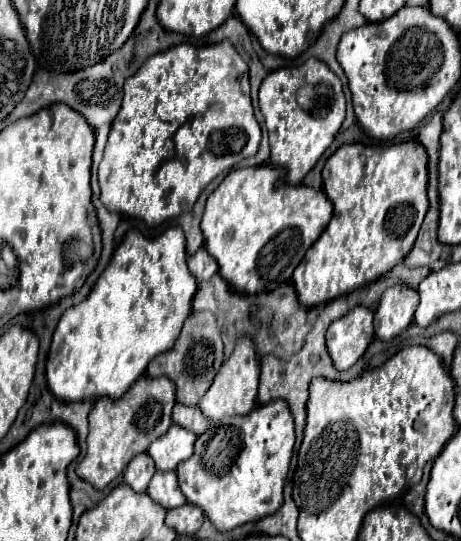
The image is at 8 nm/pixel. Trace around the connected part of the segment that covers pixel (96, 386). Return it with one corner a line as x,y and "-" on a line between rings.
170,227
156,239
146,239
138,229
126,233
90,295
82,303
66,309
58,321
46,361
48,389
58,401
84,401
98,397
120,399
146,371
150,359
172,347
192,311
192,297
196,293
196,279
188,271
186,259
186,241
180,227

